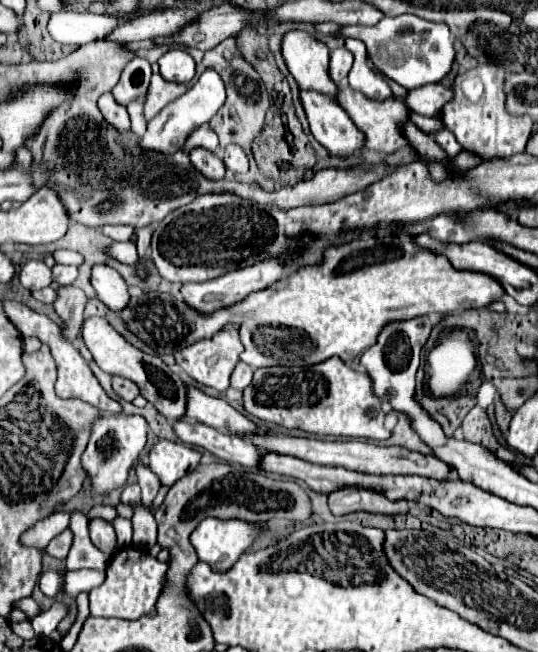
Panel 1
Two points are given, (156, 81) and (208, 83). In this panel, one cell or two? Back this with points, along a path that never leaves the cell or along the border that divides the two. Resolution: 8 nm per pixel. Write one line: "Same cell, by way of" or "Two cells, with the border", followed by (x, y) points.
Two cells, with the border (148, 121), (153, 120), (157, 114), (160, 114), (164, 105), (170, 104), (173, 100), (185, 94), (189, 86)

